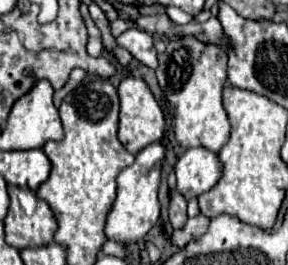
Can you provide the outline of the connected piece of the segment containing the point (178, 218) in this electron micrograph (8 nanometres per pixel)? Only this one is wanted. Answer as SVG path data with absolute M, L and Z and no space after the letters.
M177 189L171 191L171 201L169 201L169 221L171 221L171 225L173 225L175 229L183 227L185 221L187 221L187 201L185 201L185 197L183 197Z

